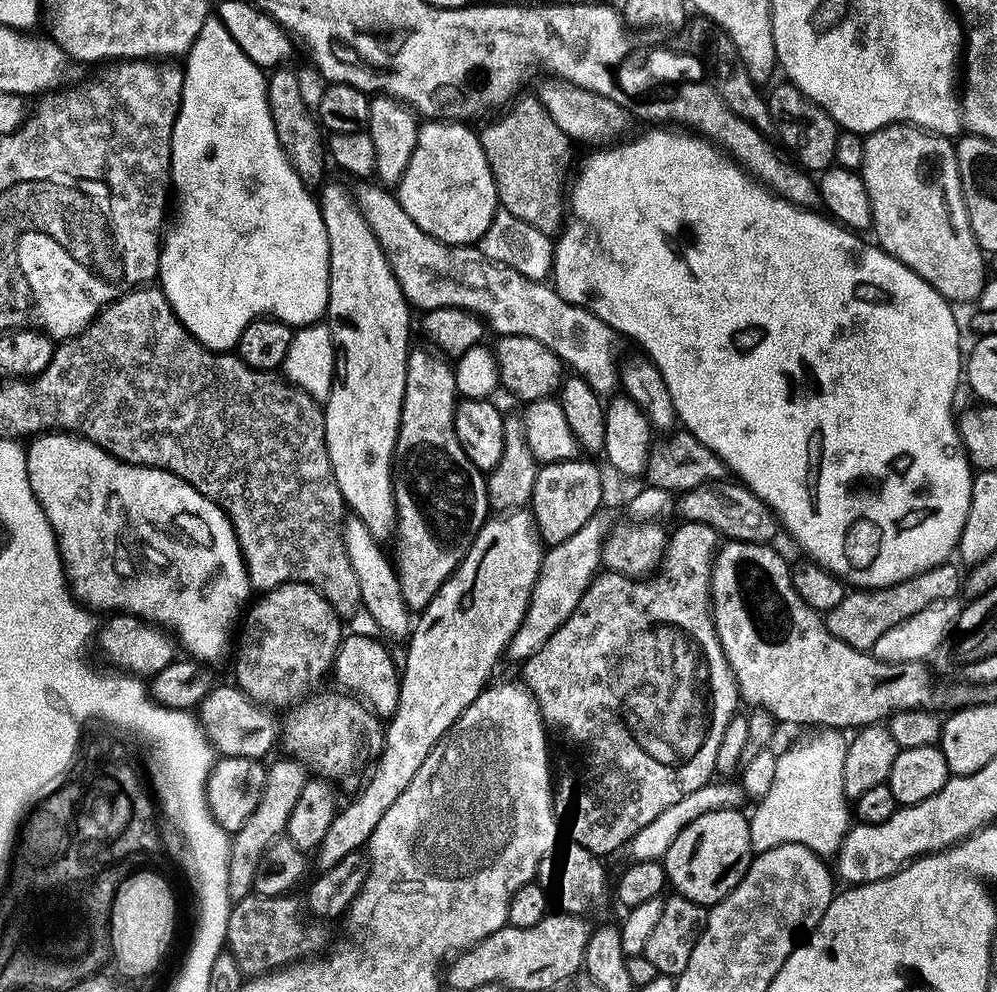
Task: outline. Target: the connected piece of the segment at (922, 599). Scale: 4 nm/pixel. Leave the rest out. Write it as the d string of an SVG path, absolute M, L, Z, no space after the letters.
M945 562L885 588L849 591L842 602L834 606L834 610L827 612L826 623L834 638L846 642L846 646L854 646L859 652L866 652L874 646L874 642L878 642L878 638L882 638L882 634L886 634L886 630L906 622L906 618L918 614L918 610L926 610L930 602L957 598L961 595L960 592L962 572L960 576L952 562Z

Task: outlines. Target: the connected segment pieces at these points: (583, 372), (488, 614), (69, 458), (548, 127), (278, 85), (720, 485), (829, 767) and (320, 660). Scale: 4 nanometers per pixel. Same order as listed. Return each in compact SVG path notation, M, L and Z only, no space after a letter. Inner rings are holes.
M360 182L354 188L356 204L362 210L366 222L372 227L372 232L378 238L398 282L402 286L404 296L409 305L416 310L429 308L461 308L467 312L475 312L481 320L485 321L489 329L492 328L500 336L525 336L538 338L538 342L546 345L573 373L578 374L601 398L608 398L618 388L618 360L616 364L617 333L611 326L602 322L602 318L594 315L589 308L566 302L556 292L551 283L543 280L531 280L524 277L515 268L499 264L491 260L479 247L466 244L443 244L426 234L402 210L399 199L392 196L387 187L379 183Z
M508 510L485 520L454 574L446 578L438 594L434 594L434 598L411 625L410 635L406 640L408 653L404 656L404 664L402 660L400 701L396 713L387 721L384 748L374 761L372 777L365 782L364 789L345 808L343 805L337 811L330 822L330 830L326 830L326 838L322 838L319 848L315 849L317 869L332 868L342 858L359 853L367 845L374 826L382 822L382 814L386 814L386 810L394 806L398 794L402 794L402 790L410 786L414 774L418 774L418 766L426 762L426 754L434 750L436 743L452 729L456 719L472 705L474 698L478 698L478 694L493 679L492 671L495 670L500 655L501 658L505 655L512 636L527 613L543 558L541 537L531 511Z
M52 430L47 434L35 437L29 444L32 445L27 445L26 448L28 458L26 479L30 482L33 492L36 493L36 501L40 504L43 519L50 522L50 526L56 535L56 545L60 548L62 571L68 577L68 586L72 590L72 595L81 604L93 610L112 608L108 610L115 610L120 614L138 616L142 620L171 630L178 641L179 647L183 651L185 648L188 651L185 653L189 657L201 662L213 662L212 660L222 659L224 651L228 648L228 643L230 643L229 648L233 643L234 629L237 627L238 621L249 603L248 592L250 593L248 570L244 563L243 552L240 549L238 538L234 534L234 526L226 513L213 500L206 498L198 490L194 490L194 486L190 486L185 480L173 474L173 472L164 472L161 468L143 468L140 472L128 472L128 476L108 474L108 468L116 468L116 457L108 455L106 450L102 450L94 442L85 440L83 436ZM144 548L148 548L149 554L154 559L160 561L143 560L140 555L143 554Z
M521 95L507 105L506 110L499 113L500 116L493 124L488 124L484 129L479 129L480 145L490 162L490 170L494 174L496 183L496 199L499 207L522 222L529 223L538 231L547 234L556 234L561 231L566 219L566 180L564 175L573 167L572 147L573 141L558 128L554 119L544 108L540 99L535 95Z
M280 66L267 77L268 105L274 118L274 130L278 130L278 142L290 158L298 178L309 190L316 190L325 183L324 160L326 164L326 136L317 117L308 109L308 100L304 97L304 88L300 85L300 76L289 66Z
M723 478L694 486L679 498L680 512L685 521L702 522L728 540L741 540L755 544L772 544L775 541L778 521L772 508L750 489L735 479Z
M820 730L817 736L808 736L797 744L792 744L776 757L774 782L770 790L750 812L750 842L753 853L759 854L785 842L795 842L814 850L821 858L835 857L850 827L850 801L844 795L843 770L846 762L848 740L839 731Z
M282 584L265 591L259 598L256 605L253 603L243 613L238 628L235 648L240 673L234 684L252 700L277 706L302 695L312 680L327 672L329 675L340 651L342 620L331 602L308 584Z

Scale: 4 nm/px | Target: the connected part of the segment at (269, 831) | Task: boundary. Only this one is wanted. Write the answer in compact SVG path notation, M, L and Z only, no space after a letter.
M283 758L276 760L266 768L266 782L262 790L262 798L258 798L258 806L254 806L254 814L242 822L237 832L231 833L228 845L229 866L229 898L232 902L246 898L253 891L256 873L264 857L264 852L277 836L285 835L290 822L290 810L294 810L294 802L298 794L302 794L306 779L306 769L299 760Z

